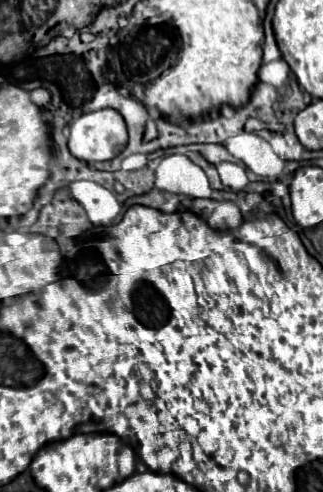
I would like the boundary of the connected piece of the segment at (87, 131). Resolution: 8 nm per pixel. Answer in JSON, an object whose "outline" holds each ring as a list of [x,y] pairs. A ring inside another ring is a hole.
{"outline":[[[113,108],[83,114],[69,130],[69,152],[87,164],[111,160],[127,146],[123,116]]]}

